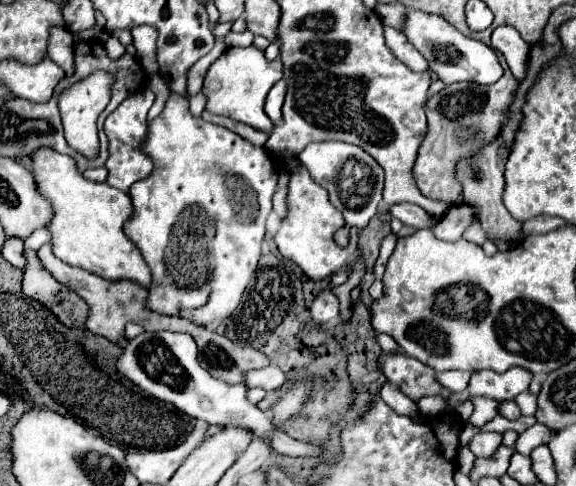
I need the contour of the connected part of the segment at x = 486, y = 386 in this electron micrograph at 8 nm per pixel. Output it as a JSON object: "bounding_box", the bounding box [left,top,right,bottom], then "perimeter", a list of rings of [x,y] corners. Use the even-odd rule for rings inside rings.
{"bounding_box":[469,368,531,402],"perimeter":[[[509,368],[503,374],[483,370],[483,372],[473,372],[469,380],[469,396],[483,396],[491,398],[497,402],[503,400],[513,400],[517,394],[525,392],[531,382],[531,374],[523,368]]]}

